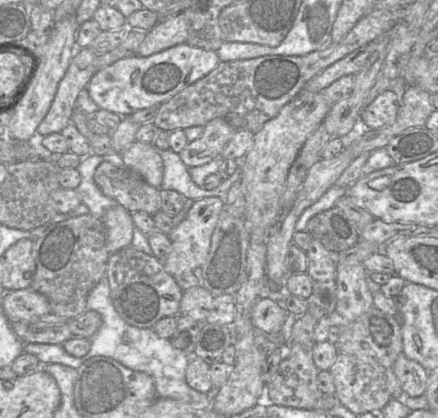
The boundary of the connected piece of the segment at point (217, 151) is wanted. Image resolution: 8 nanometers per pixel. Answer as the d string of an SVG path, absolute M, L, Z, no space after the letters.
M223 118L212 119L204 126L202 136L188 142L187 146L179 153L183 163L188 168L192 168L220 158L222 151L236 131Z

